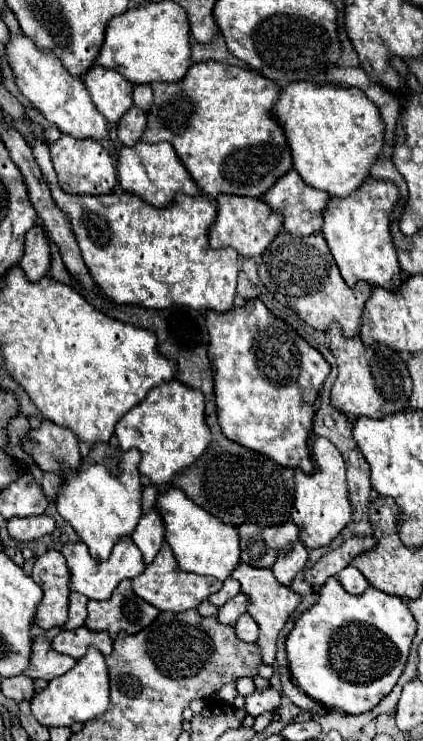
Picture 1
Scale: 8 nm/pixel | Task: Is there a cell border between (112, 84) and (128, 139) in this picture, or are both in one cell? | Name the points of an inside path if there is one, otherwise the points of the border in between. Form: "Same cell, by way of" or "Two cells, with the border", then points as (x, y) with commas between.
Two cells, with the border (117, 126), (118, 121), (120, 121), (120, 119), (124, 116), (124, 113), (127, 113), (128, 109), (133, 108), (133, 106)

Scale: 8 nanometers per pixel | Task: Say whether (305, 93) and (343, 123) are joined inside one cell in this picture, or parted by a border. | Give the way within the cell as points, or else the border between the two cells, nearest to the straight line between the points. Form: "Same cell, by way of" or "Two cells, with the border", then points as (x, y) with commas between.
Same cell, by way of (336, 119)

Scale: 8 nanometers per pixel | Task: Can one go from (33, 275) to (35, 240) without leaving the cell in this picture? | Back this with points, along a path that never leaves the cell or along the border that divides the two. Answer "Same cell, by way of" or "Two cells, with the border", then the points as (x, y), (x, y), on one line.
Same cell, by way of (38, 270)

